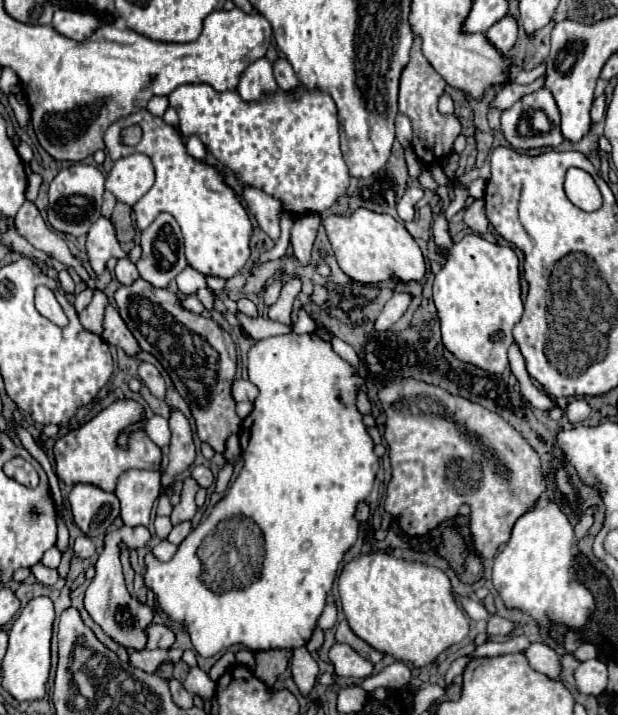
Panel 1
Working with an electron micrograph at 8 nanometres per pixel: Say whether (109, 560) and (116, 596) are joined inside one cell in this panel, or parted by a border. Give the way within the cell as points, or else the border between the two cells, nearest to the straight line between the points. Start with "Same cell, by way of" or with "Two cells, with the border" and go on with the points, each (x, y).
Same cell, by way of (113, 578)

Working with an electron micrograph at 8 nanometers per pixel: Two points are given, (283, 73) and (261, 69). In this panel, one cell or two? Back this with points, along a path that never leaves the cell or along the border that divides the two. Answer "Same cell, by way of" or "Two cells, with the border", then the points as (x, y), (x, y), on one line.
Two cells, with the border (273, 64), (273, 75), (279, 87)

